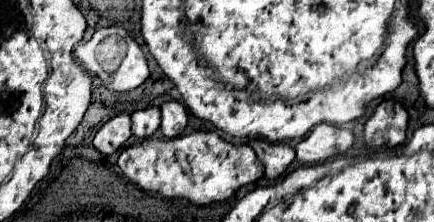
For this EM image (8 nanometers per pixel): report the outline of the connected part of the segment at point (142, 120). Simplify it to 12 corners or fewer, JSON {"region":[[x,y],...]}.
{"region":[[160,108],[132,114],[132,136],[150,138],[160,126]]}

